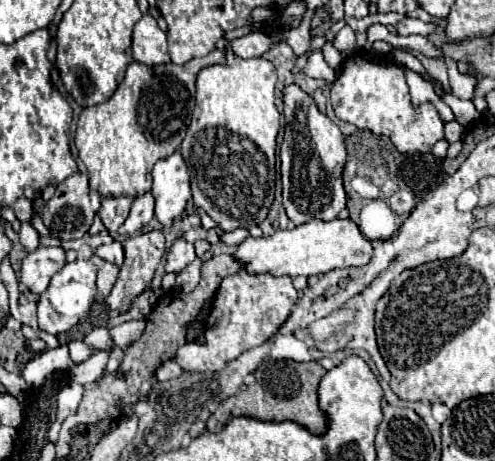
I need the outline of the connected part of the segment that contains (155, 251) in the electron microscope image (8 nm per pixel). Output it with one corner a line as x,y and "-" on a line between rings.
159,230
143,232
139,236
127,238
123,242
123,250
125,250
125,262
121,266
119,278
117,278
109,298
107,298
107,306
111,308
111,312
117,312
117,314
129,312
131,306
133,306
133,300
151,286
151,278
153,278
153,274
155,274
155,270
157,270
157,266
161,262
161,256
165,252
165,236

